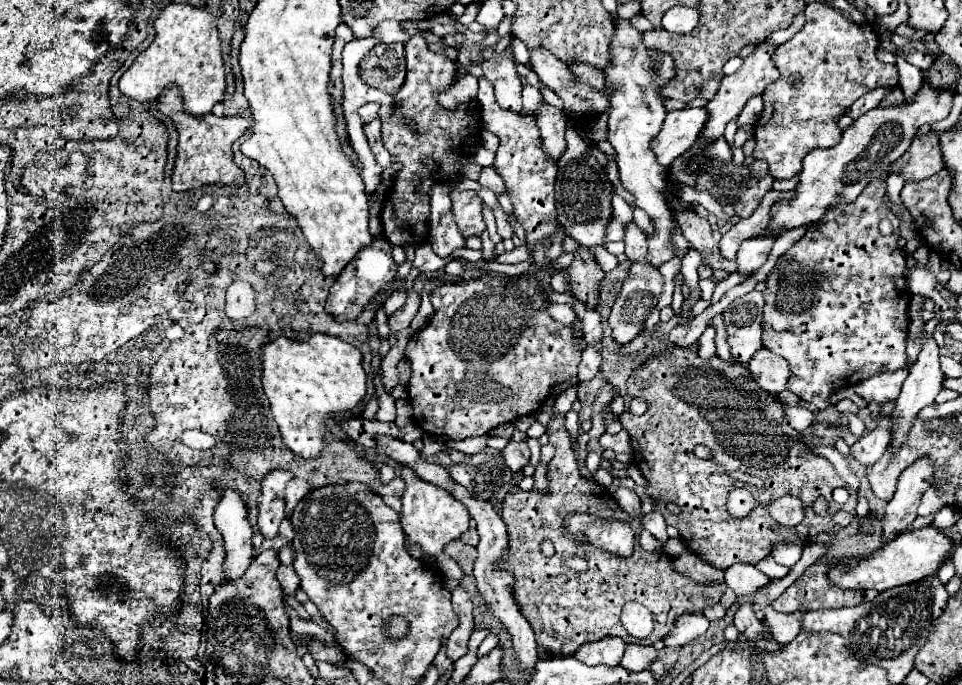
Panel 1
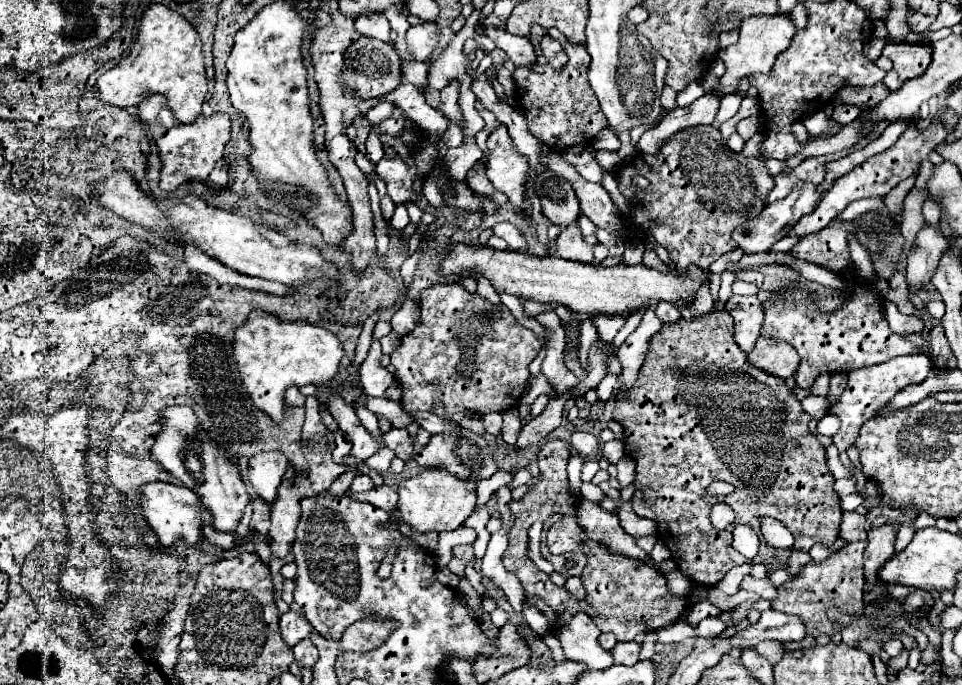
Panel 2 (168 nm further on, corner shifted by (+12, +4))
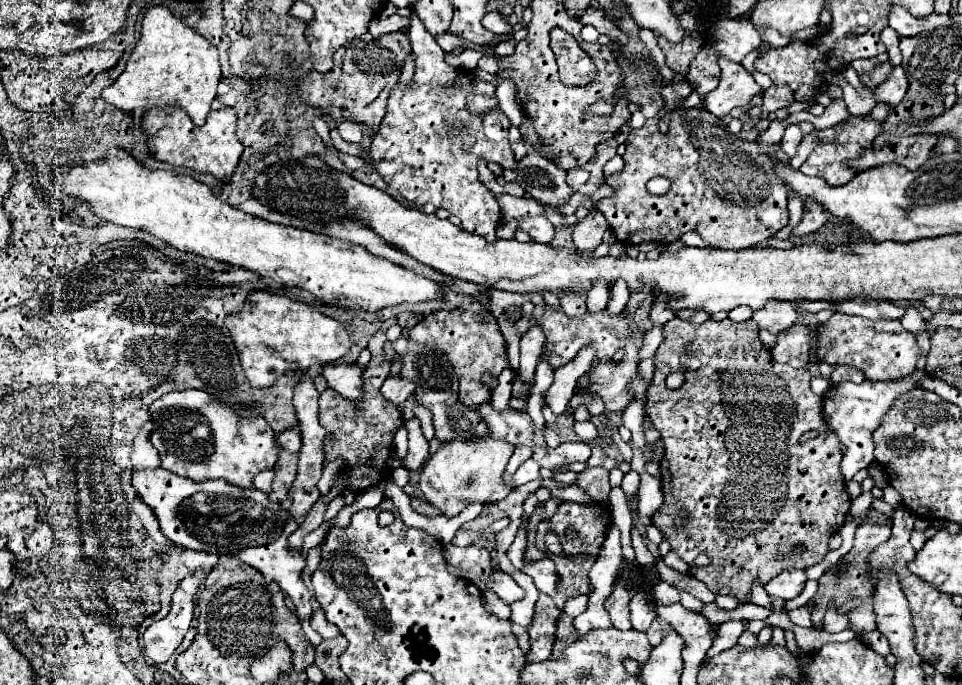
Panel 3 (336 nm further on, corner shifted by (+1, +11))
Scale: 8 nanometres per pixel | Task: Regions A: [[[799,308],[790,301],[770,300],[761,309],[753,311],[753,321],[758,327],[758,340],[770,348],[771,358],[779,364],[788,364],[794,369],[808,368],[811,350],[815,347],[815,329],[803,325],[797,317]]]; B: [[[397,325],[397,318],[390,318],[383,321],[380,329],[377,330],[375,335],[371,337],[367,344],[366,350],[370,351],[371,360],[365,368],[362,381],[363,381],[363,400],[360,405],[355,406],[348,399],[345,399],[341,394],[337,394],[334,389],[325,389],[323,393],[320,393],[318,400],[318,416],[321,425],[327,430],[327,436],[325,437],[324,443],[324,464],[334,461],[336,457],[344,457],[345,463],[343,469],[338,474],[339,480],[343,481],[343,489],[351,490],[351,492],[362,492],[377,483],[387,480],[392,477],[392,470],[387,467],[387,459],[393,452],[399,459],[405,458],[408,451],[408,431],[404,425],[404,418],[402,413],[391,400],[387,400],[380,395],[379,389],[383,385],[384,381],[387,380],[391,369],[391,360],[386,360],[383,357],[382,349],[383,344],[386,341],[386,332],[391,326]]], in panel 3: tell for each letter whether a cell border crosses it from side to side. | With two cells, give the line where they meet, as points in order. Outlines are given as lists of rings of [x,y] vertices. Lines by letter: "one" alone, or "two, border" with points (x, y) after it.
A: two, border (799, 320), (776, 336), (772, 348)
B: two, border (403, 424), (393, 433), (392, 448), (394, 451)

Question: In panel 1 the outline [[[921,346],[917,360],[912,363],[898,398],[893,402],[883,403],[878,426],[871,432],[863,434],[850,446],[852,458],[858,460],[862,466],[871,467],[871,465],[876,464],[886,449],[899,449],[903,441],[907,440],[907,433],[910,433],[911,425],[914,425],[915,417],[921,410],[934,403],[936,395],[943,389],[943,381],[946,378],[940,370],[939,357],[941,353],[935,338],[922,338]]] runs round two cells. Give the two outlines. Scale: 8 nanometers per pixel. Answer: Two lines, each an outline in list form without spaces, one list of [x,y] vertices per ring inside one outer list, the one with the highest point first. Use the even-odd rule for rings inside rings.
[[[922,338],[921,346],[917,360],[915,360],[915,363],[912,363],[908,377],[902,385],[900,395],[893,401],[893,410],[889,414],[889,421],[891,422],[889,449],[899,449],[903,441],[907,440],[907,433],[910,433],[915,417],[918,416],[921,410],[934,403],[936,395],[943,389],[943,381],[946,378],[942,374],[942,370],[940,370],[939,357],[941,353],[935,338]]]
[[[893,402],[881,405],[879,424],[871,432],[863,434],[852,446],[850,454],[854,460],[858,460],[862,466],[871,467],[876,464],[886,449],[889,449],[891,422],[889,414],[893,410]]]

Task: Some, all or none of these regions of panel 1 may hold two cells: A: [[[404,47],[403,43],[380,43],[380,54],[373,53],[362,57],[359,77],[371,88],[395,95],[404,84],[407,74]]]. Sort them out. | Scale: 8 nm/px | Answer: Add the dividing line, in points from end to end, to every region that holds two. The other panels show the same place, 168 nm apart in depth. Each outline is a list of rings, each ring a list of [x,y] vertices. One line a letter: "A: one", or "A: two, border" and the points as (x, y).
A: one

